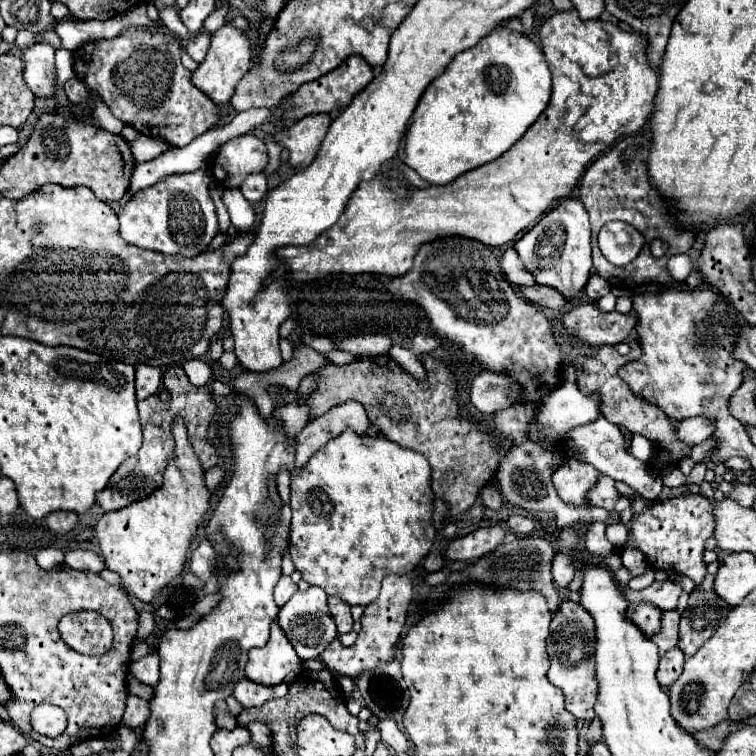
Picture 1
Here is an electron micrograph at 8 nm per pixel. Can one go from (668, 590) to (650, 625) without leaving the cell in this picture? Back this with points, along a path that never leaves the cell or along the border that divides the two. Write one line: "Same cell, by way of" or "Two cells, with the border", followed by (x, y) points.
Two cells, with the border (631, 603), (650, 603), (651, 605), (654, 605), (656, 606), (656, 608), (659, 608), (663, 611)

